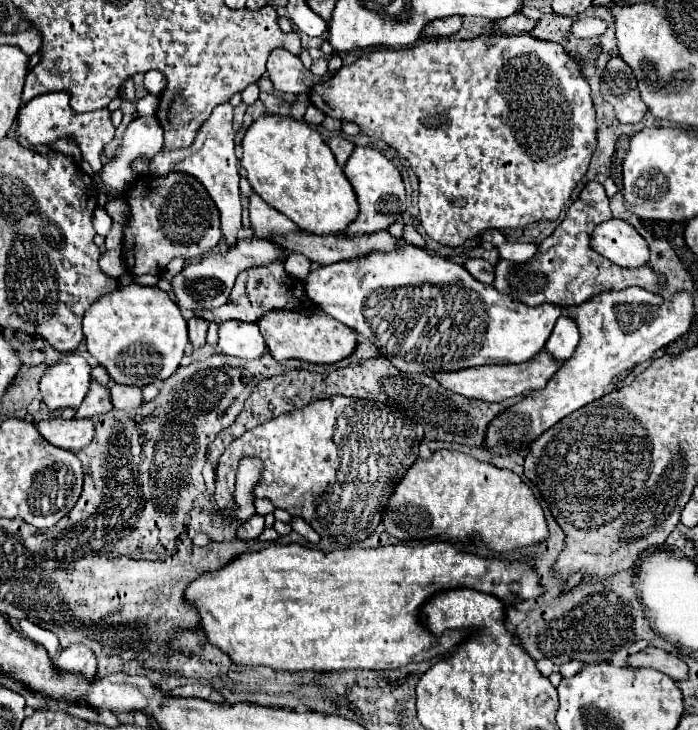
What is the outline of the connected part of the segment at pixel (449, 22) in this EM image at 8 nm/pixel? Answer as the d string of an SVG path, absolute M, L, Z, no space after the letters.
M446 17L446 19L436 19L434 23L428 23L424 27L426 37L448 37L458 33L462 25L462 17Z

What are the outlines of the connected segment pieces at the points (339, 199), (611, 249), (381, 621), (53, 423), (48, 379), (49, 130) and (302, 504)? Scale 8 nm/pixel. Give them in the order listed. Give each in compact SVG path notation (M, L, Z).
M262 115L248 127L242 139L242 149L244 155L240 163L246 169L246 179L252 185L252 191L260 195L268 205L292 219L300 229L316 235L334 235L344 231L346 225L358 215L358 201L350 181L346 179L342 167L336 163L322 135L308 127L308 123L282 115Z
M610 219L592 233L592 247L622 267L642 267L650 261L650 247L644 237L626 221Z
M434 541L428 543L424 547L406 547L406 545L386 545L386 547L376 547L376 549L340 549L340 551L332 551L332 553L324 553L318 549L308 549L300 543L290 543L290 545L270 545L262 551L256 553L242 553L240 557L232 559L226 567L218 569L218 571L210 571L206 575L200 575L198 579L194 579L186 591L184 591L184 601L194 607L200 615L198 621L198 631L204 633L204 637L208 639L210 645L218 647L222 653L226 653L230 657L230 661L234 665L240 667L270 667L274 671L314 671L314 673L326 673L326 671L344 671L344 669L400 669L404 665L410 663L420 663L432 657L440 657L446 655L450 651L454 651L454 647L464 639L464 631L446 631L442 637L434 637L430 635L418 621L418 609L420 605L434 595L434 591L444 591L444 589L456 589L456 587L470 587L470 589L478 589L484 593L492 593L496 597L500 597L506 605L514 603L516 599L532 599L538 597L542 591L536 585L536 575L520 563L504 563L504 561L486 561L480 557L474 557L470 553L462 553L458 549L454 549L450 543L444 541Z
M46 419L38 423L40 435L68 451L80 451L94 439L94 421L92 419Z
M66 355L54 367L46 369L40 379L42 401L48 409L66 409L80 407L90 387L90 365L80 355Z
M64 91L62 93L46 93L46 95L38 95L38 97L30 99L18 111L14 133L18 137L24 137L30 145L50 145L58 139L72 139L80 147L82 157L90 163L90 167L94 171L100 171L102 169L102 161L100 161L102 149L114 137L114 127L112 127L112 121L110 121L110 113L106 109L102 109L102 111L76 115L76 113L72 113L72 109L68 105L68 99L70 97Z
M334 395L238 437L216 467L214 499L222 511L234 507L238 459L258 455L264 461L264 473L254 487L254 499L268 499L292 517L302 517L324 541L348 547L376 531L398 479L418 461L420 441L422 425L404 413L384 403L366 405L362 399Z

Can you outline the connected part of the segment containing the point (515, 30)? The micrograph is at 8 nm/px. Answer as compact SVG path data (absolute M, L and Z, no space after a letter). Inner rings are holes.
M510 15L506 19L496 19L492 25L498 27L500 33L506 33L506 35L518 35L518 33L526 33L530 29L534 29L534 23L532 19L528 17L522 17L522 15Z

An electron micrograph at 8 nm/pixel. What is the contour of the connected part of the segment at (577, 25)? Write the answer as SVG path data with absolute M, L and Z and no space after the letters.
M584 18L575 21L571 27L574 36L578 38L593 38L602 35L609 28L609 24L597 18Z

